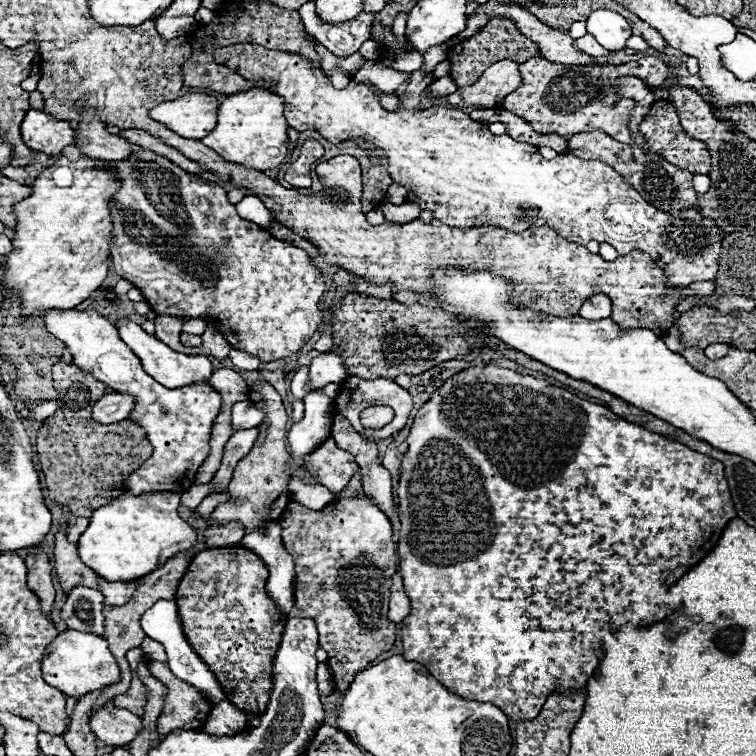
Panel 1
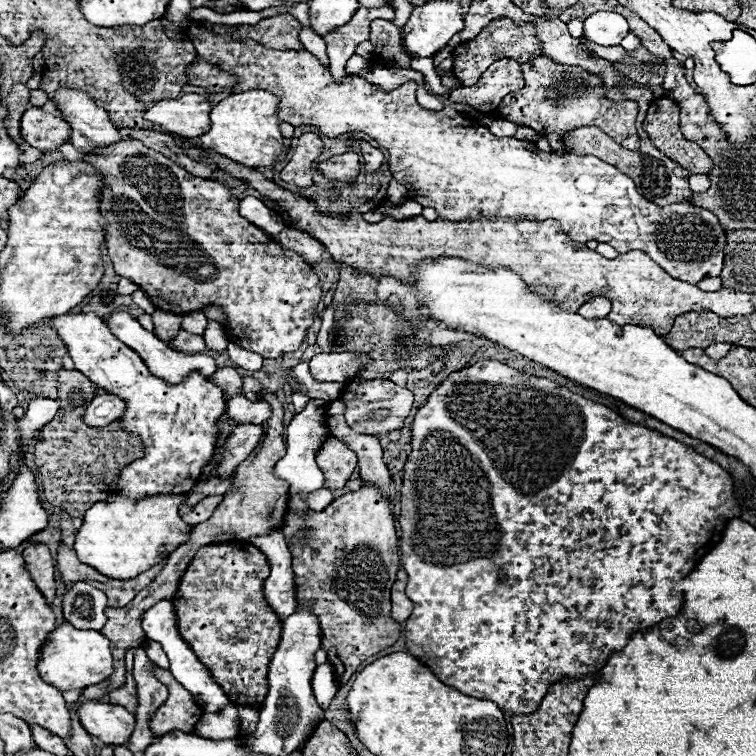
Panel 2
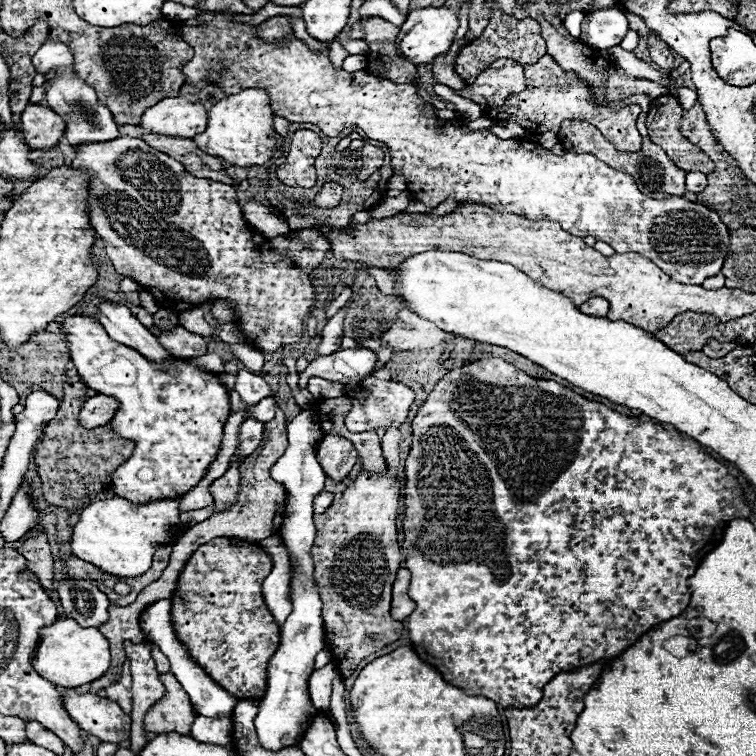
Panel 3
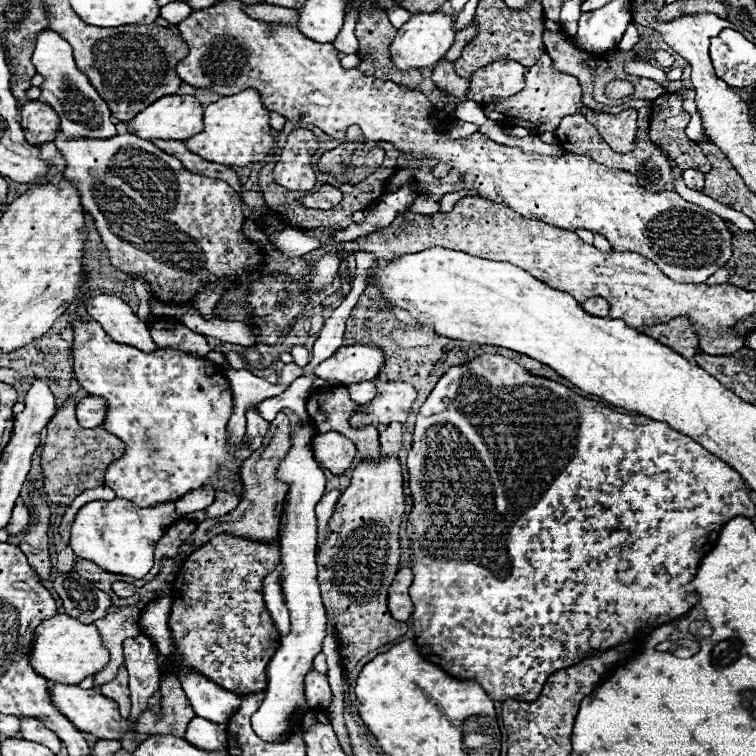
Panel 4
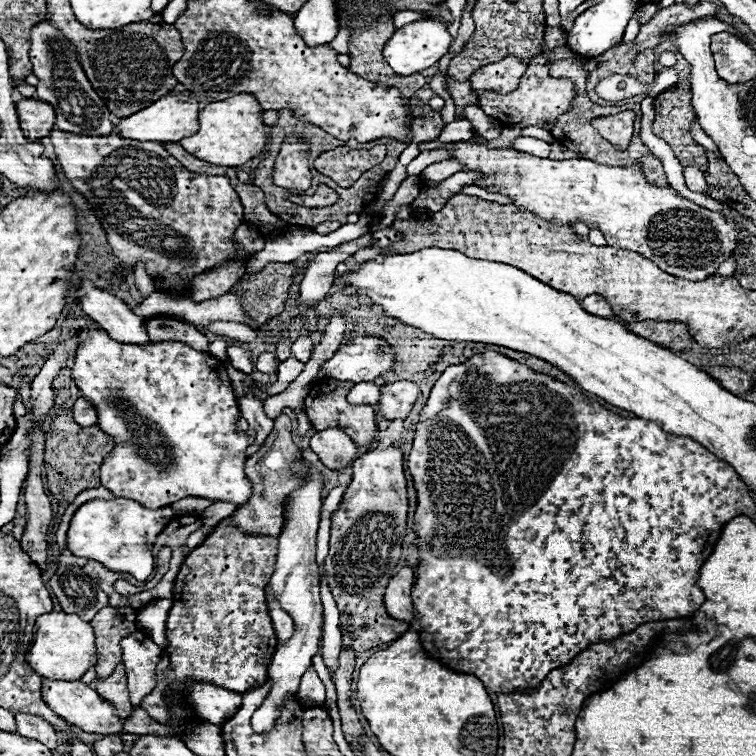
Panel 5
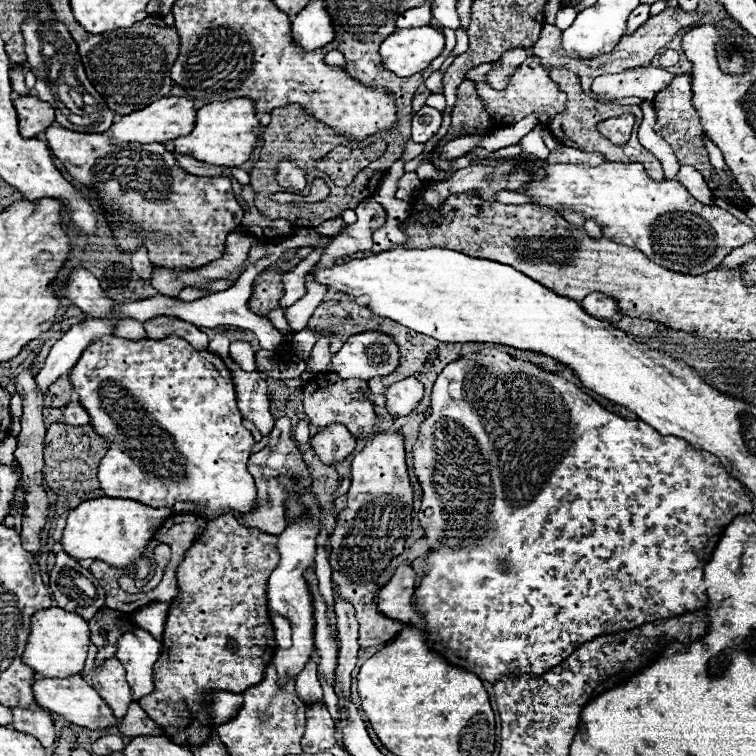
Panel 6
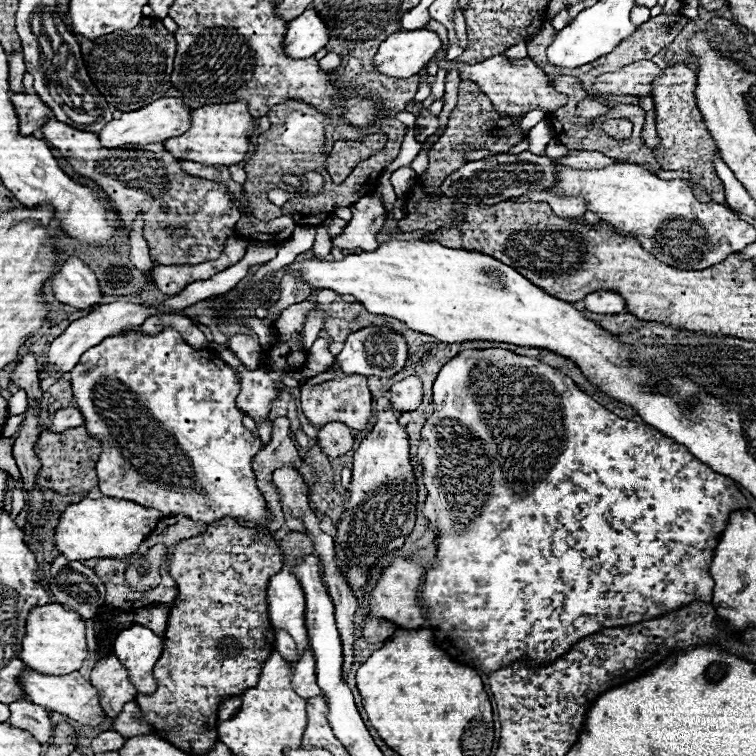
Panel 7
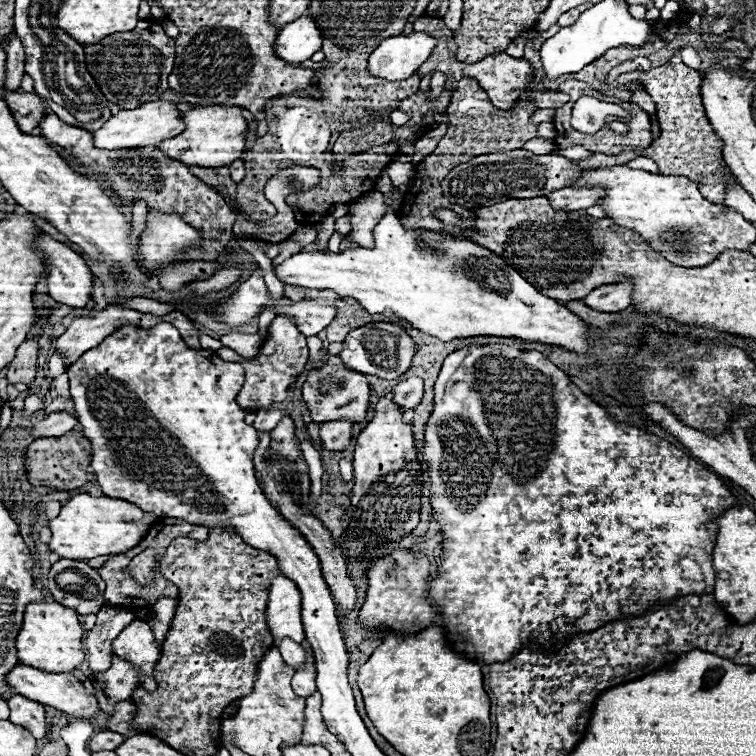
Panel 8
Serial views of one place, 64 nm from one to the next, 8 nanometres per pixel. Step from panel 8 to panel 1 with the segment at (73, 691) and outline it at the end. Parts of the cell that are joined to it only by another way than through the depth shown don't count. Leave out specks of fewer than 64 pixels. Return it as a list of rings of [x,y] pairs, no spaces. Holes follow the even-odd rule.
[[[100,706],[90,714],[90,730],[108,746],[126,746],[140,732],[142,722],[124,708]]]

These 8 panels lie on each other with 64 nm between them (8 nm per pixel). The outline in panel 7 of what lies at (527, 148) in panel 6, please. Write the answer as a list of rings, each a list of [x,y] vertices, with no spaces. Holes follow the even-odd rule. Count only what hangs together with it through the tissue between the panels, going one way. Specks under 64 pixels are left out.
[[[548,120],[541,121],[538,126],[534,126],[534,128],[530,130],[530,136],[528,136],[528,140],[530,140],[530,150],[542,156],[546,144],[548,144],[552,138],[554,138],[554,132],[552,132],[550,122],[548,122]]]

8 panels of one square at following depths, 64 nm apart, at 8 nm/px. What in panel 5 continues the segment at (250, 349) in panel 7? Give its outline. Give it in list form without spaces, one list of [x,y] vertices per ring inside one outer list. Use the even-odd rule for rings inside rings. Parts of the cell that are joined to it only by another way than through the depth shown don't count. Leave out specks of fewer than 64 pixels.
[[[228,346],[228,358],[230,358],[230,364],[232,364],[236,370],[242,370],[242,372],[246,372],[246,374],[254,370],[252,354],[250,354],[246,348]]]

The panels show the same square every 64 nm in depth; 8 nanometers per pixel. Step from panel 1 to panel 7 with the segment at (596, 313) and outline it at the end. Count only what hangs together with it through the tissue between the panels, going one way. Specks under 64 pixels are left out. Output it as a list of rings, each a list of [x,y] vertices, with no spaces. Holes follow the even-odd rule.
[[[598,290],[584,298],[584,306],[596,314],[616,314],[626,308],[626,302],[618,292]]]

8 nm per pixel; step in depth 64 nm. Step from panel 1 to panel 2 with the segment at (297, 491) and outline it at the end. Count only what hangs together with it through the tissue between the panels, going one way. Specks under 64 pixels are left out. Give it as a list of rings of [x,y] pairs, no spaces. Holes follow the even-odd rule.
[[[322,488],[322,490],[316,490],[316,492],[308,494],[306,500],[308,500],[308,508],[310,508],[310,510],[320,512],[320,510],[324,510],[324,506],[328,506],[328,502],[334,500],[334,496],[330,494],[328,488]]]

